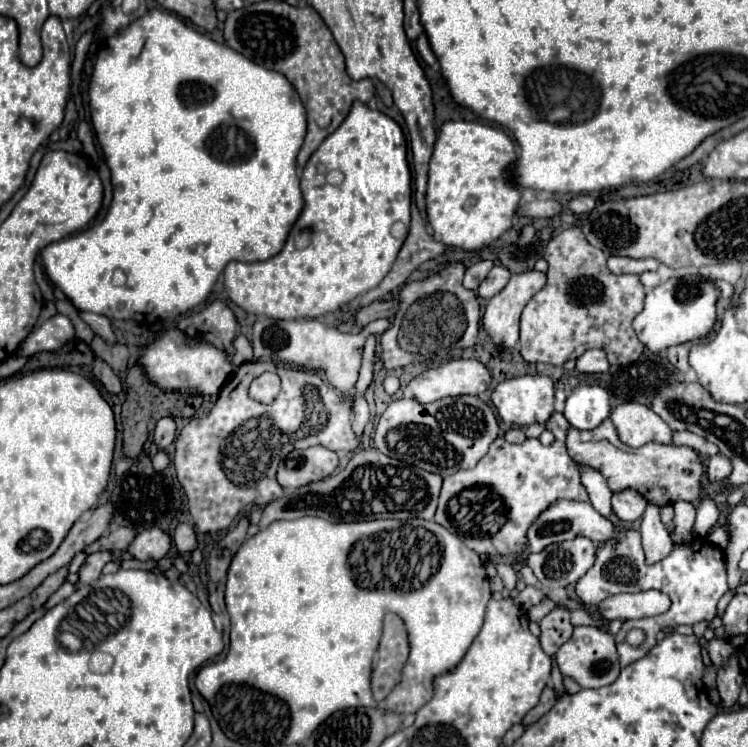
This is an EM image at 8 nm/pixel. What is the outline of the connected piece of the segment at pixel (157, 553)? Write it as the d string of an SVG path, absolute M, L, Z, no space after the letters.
M146 528L134 536L128 554L136 560L162 560L170 550L170 536L160 528Z

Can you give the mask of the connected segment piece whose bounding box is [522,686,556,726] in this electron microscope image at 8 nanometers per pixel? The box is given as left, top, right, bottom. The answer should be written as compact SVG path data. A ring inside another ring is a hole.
M546 686L544 690L542 690L542 696L540 696L540 702L524 716L524 720L522 720L522 724L524 726L530 726L530 724L534 724L536 720L540 720L552 706L554 706L554 702L556 702L556 696L554 696L554 690L550 688L550 686Z

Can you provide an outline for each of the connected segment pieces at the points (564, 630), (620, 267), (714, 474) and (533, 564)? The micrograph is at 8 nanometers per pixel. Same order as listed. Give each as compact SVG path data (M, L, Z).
M562 608L552 610L548 616L544 616L540 620L540 630L542 630L542 634L540 634L542 650L548 656L554 656L558 652L558 648L570 640L572 630L574 630L574 626L570 624L568 610L562 610Z
M610 256L608 258L608 268L614 274L642 274L646 270L658 270L660 262L654 258L624 258L624 256Z
M712 456L708 462L708 470L706 470L706 478L710 484L728 478L732 472L732 464L726 456Z
M590 538L550 544L540 554L532 554L526 564L546 588L564 588L578 582L594 564L596 544Z

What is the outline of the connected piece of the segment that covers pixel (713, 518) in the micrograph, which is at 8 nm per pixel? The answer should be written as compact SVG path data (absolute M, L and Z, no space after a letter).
M705 495L696 508L696 519L693 526L693 536L706 536L718 521L720 511L716 503L708 495Z

